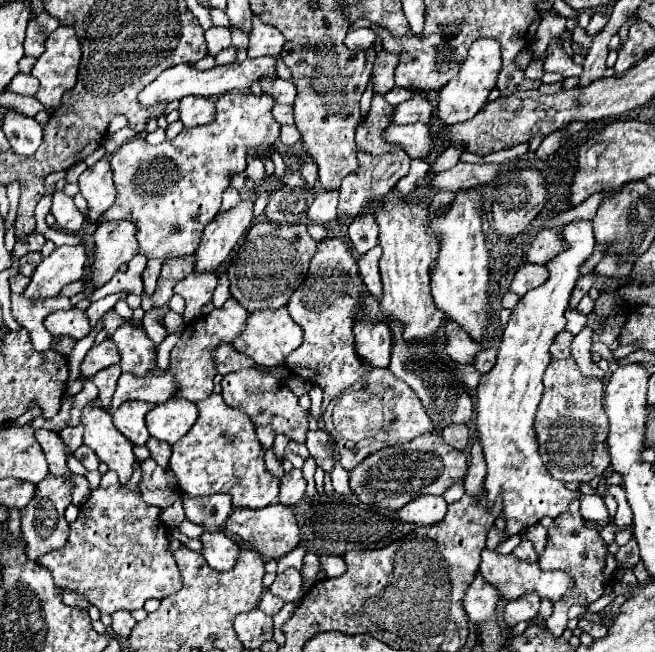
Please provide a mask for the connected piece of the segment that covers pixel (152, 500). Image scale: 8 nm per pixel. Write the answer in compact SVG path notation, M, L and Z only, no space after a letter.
M146 459L142 461L140 495L146 503L165 509L180 499L182 491L170 469L162 469L154 463L154 459Z

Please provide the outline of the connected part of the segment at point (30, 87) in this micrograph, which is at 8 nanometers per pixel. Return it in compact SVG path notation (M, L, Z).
M18 73L6 89L12 93L18 93L18 95L34 95L38 91L38 79L32 75Z

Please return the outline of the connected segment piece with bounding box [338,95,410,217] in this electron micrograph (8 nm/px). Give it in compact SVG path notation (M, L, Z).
M374 95L372 105L370 105L370 113L368 113L364 125L356 127L358 169L354 173L346 175L344 181L342 181L340 203L338 203L338 217L340 215L348 215L348 217L360 215L366 209L368 201L374 201L376 197L382 197L384 193L392 191L396 187L396 183L402 177L408 175L408 169L410 169L408 153L400 145L384 141L384 131L392 123L392 115L394 115L394 107L388 105L382 95Z

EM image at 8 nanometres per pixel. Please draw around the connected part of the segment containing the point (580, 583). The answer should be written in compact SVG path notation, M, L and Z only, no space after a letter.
M574 499L568 507L568 511L560 513L554 519L554 525L548 529L548 543L546 549L540 553L540 569L542 571L552 571L552 569L560 569L564 573L568 573L574 581L574 589L566 593L566 597L562 597L560 601L554 603L554 613L552 617L546 621L548 629L554 635L562 635L567 628L568 611L572 605L590 605L592 601L596 601L604 589L606 589L606 575L604 575L604 563L606 563L606 545L598 533L598 529L590 529L586 527L582 515L580 515L580 501Z

